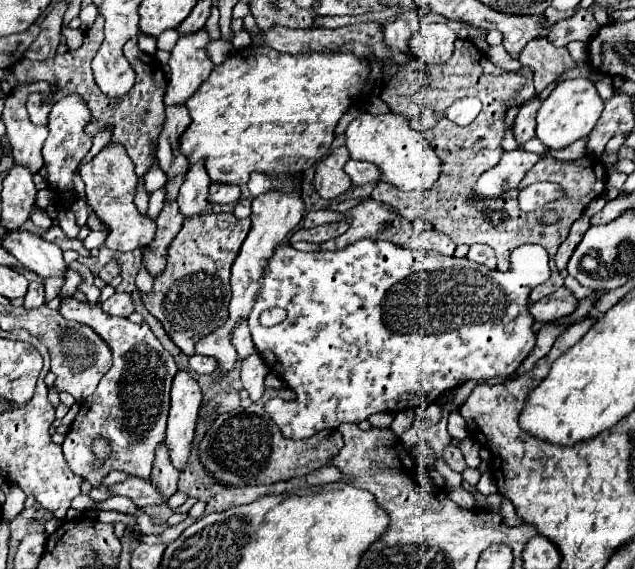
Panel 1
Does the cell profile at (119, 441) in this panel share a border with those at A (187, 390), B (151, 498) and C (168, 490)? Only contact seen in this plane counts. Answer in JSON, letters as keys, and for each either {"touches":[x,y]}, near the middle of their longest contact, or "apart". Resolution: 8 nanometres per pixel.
{"A":{"touches":[169,405]},"B":{"touches":[140,477]},"C":{"touches":[154,459]}}

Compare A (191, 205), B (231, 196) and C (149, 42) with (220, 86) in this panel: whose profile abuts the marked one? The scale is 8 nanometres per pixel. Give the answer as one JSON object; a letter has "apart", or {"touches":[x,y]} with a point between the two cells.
{"A":{"touches":[204,167]},"B":{"touches":[227,182]},"C":"apart"}

